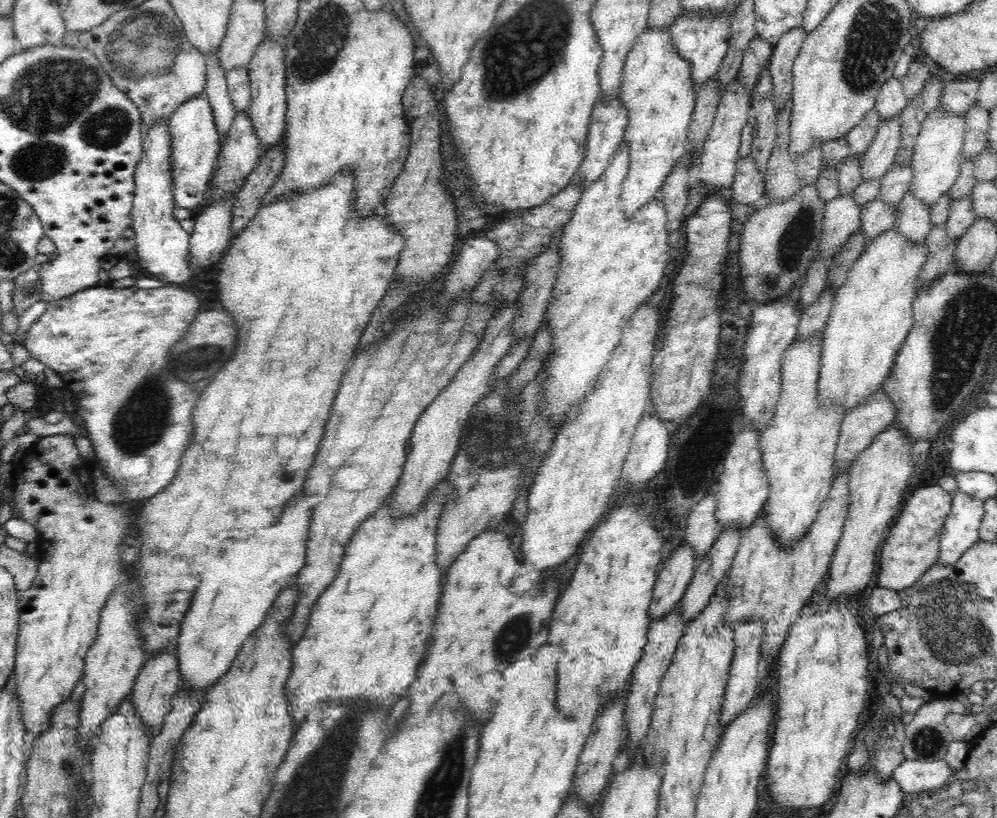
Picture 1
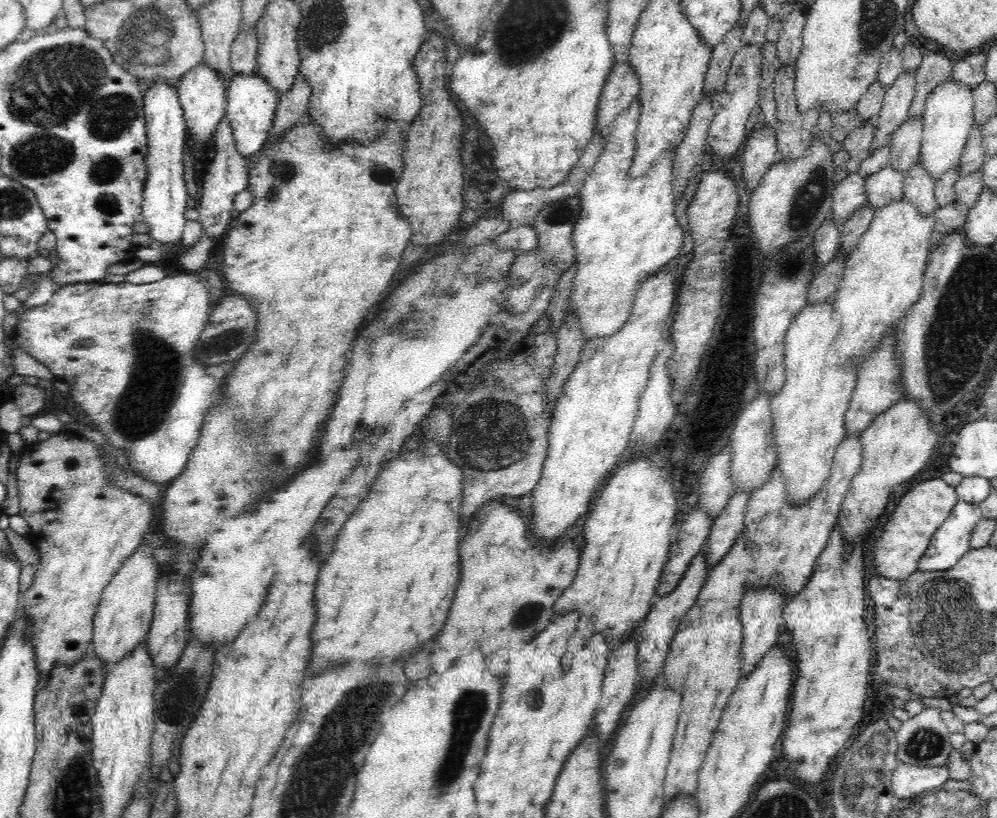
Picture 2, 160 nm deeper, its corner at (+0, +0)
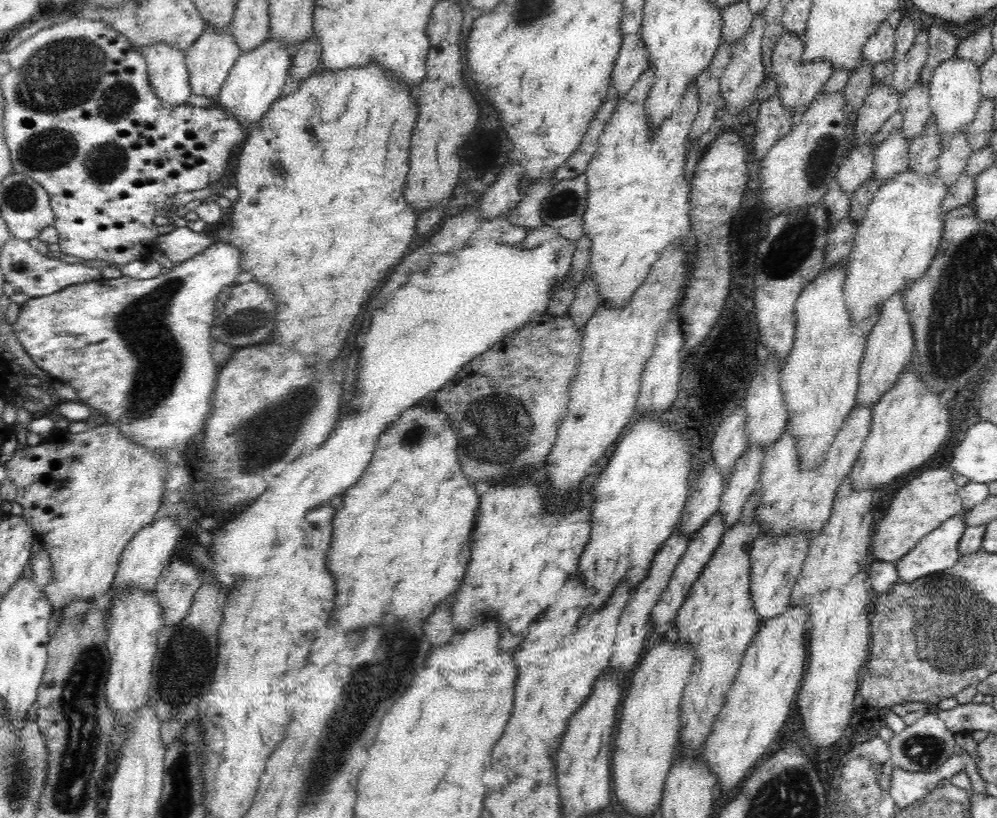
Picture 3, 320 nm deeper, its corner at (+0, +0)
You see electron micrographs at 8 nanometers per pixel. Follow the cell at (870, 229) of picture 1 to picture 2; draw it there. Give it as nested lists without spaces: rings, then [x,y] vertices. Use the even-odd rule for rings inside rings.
[[[889,162],[888,167],[865,180],[866,203],[870,203],[870,207],[875,212],[876,209],[900,199],[903,196],[903,189],[903,174],[898,170],[893,170]]]

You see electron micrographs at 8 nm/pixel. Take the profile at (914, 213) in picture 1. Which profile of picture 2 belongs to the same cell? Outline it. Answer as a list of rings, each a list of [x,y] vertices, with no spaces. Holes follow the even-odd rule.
[[[921,160],[914,163],[914,166],[908,170],[908,174],[903,176],[904,200],[910,201],[916,205],[916,209],[922,215],[932,215],[938,208],[936,205],[934,181],[928,177],[928,173],[922,169]]]

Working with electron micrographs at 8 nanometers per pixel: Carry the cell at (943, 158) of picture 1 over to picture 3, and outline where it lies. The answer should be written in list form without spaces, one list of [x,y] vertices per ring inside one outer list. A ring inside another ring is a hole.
[[[954,55],[951,60],[940,64],[932,75],[928,84],[929,96],[928,106],[937,130],[937,138],[941,150],[944,150],[952,136],[966,130],[977,113],[977,108],[981,101],[980,96],[981,68],[974,61],[960,59]]]

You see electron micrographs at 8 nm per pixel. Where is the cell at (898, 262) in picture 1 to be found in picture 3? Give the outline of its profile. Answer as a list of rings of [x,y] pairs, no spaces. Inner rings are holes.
[[[910,169],[879,187],[876,196],[868,205],[864,220],[860,226],[857,226],[853,249],[845,263],[845,280],[842,290],[845,295],[845,308],[848,309],[852,326],[864,322],[866,318],[874,314],[881,314],[883,306],[892,297],[904,294],[928,270],[944,229],[945,220],[942,218],[940,206],[948,192],[949,188],[943,184],[937,172],[923,178]]]

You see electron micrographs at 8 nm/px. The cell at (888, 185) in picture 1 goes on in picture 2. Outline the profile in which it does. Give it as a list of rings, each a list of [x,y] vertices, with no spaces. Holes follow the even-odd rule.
[[[923,115],[919,118],[906,119],[895,130],[890,149],[890,167],[898,170],[903,176],[908,174],[908,170],[918,162],[921,150],[921,122]]]

